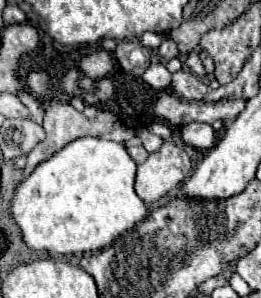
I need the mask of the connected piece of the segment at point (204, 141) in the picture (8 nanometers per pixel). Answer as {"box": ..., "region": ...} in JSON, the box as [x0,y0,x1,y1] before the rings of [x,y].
{"box":[181,122,215,150],"region":[[[191,122],[191,124],[183,126],[181,138],[183,138],[185,144],[199,148],[199,150],[207,150],[215,144],[213,128],[209,124],[203,124],[203,122]]]}

